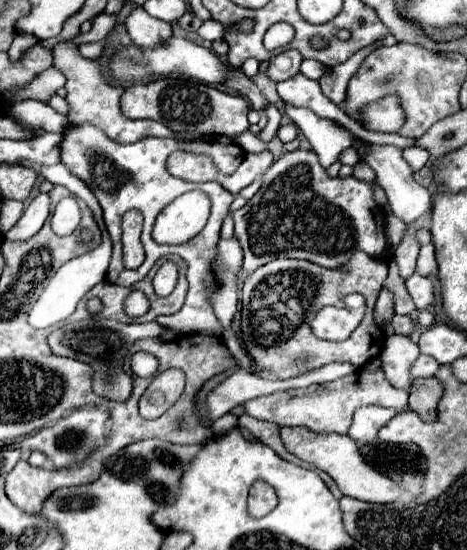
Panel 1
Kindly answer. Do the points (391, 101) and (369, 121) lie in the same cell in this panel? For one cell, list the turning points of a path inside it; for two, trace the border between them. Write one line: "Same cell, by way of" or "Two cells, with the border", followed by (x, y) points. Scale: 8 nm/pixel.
Same cell, by way of (385, 116)

